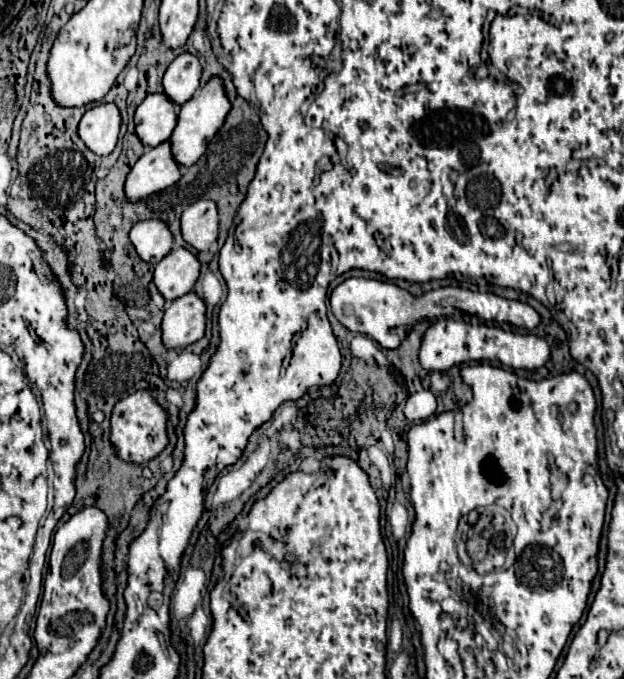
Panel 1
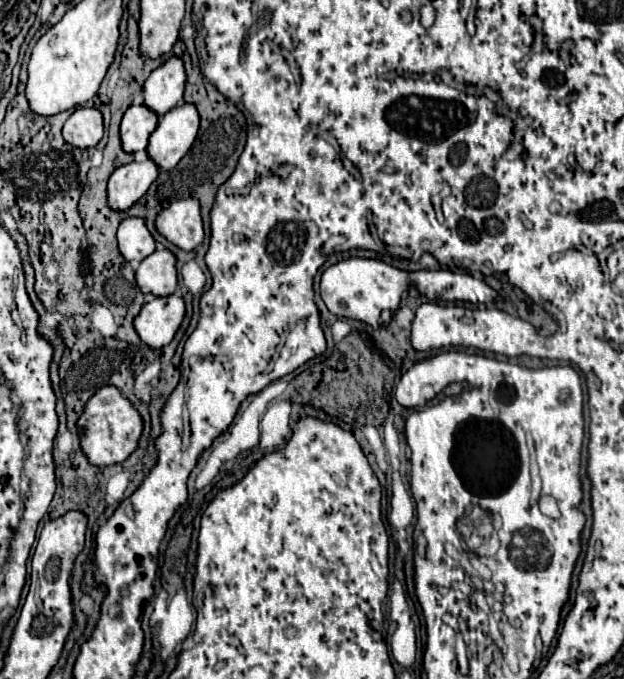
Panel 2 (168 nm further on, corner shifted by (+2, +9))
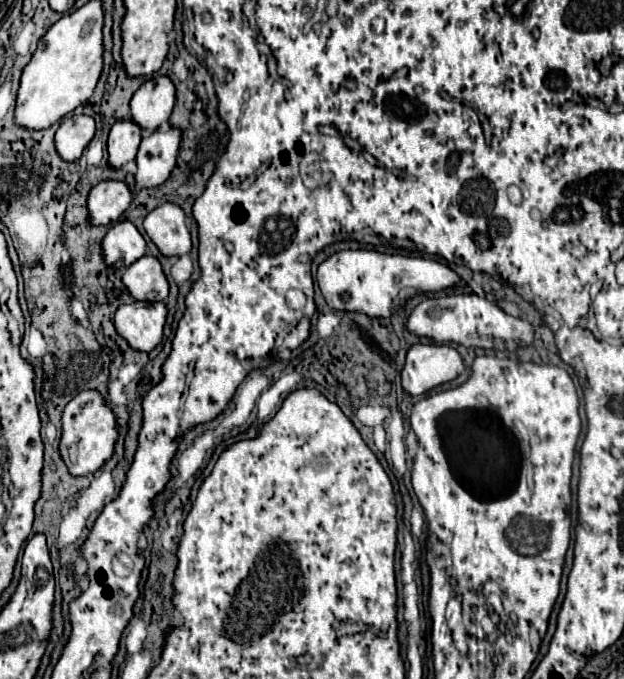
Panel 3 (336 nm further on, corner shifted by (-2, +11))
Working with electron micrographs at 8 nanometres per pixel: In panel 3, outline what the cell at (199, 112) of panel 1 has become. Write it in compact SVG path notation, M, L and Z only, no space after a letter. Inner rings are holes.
M165 125L155 133L145 133L135 157L135 163L137 163L135 183L139 187L157 187L163 181L167 181L167 177L171 175L171 169L175 167L177 153L179 153L179 129L171 129L169 125Z

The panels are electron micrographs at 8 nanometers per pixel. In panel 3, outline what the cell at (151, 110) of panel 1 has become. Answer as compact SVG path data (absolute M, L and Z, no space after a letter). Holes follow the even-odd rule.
M119 121L111 127L107 139L107 153L109 153L109 167L119 169L125 163L135 159L139 149L141 129L133 121Z

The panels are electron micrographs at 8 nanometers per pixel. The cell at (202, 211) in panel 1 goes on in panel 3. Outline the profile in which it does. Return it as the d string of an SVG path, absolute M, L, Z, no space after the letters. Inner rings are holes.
M175 203L153 209L143 219L143 229L165 257L179 257L191 251L191 235L185 225L185 213Z

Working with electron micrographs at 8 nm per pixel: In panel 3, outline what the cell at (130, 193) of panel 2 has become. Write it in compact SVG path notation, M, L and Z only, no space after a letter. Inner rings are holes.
M101 181L89 191L89 225L109 225L129 207L131 193L121 181Z

